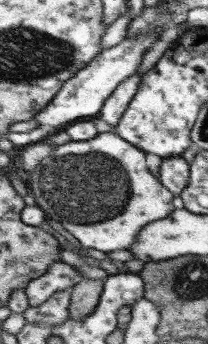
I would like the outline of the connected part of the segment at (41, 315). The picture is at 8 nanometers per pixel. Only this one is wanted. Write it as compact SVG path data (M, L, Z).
M72 288L57 291L51 300L43 305L32 306L25 312L26 322L31 324L54 325L65 324L69 320L69 307L72 299Z

